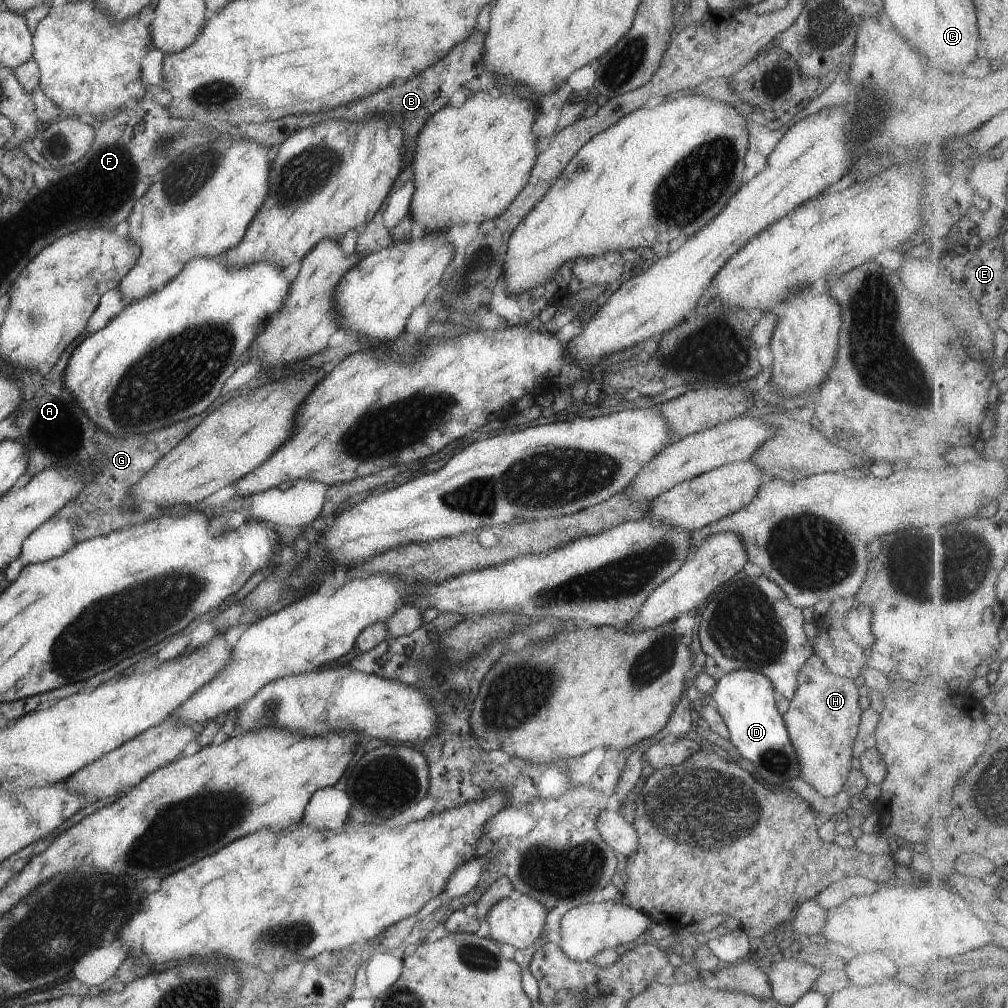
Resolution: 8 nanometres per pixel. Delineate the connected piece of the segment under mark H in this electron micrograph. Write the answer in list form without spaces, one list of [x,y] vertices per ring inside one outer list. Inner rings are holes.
[[[821,652],[807,657],[797,673],[794,697],[791,698],[787,711],[782,714],[782,719],[789,740],[797,754],[799,777],[810,784],[821,796],[830,797],[841,792],[847,773],[851,769],[852,744],[860,723],[862,710],[857,703],[859,696],[853,680],[829,672],[824,662],[825,658]]]

